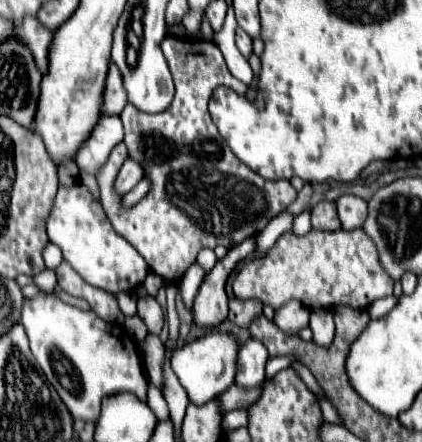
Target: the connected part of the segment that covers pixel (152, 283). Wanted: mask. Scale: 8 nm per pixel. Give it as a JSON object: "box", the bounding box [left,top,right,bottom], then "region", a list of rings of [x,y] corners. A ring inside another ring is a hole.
{"box":[144,273,164,297],"region":[[[148,273],[146,279],[144,279],[144,287],[146,287],[146,291],[148,291],[152,297],[156,297],[156,293],[158,293],[158,289],[160,289],[162,285],[164,285],[164,281],[158,279],[156,273]]]}

